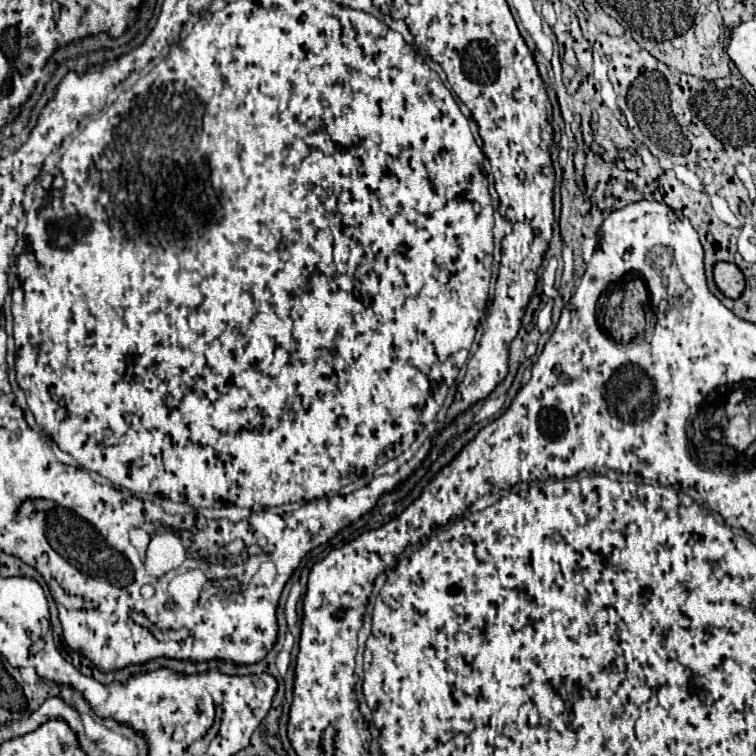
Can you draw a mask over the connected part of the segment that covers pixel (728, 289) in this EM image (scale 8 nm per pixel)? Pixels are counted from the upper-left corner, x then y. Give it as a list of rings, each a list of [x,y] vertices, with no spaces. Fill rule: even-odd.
[[[733,263],[715,265],[715,283],[717,283],[719,291],[729,299],[737,299],[745,289],[745,277],[739,271],[739,267]]]

